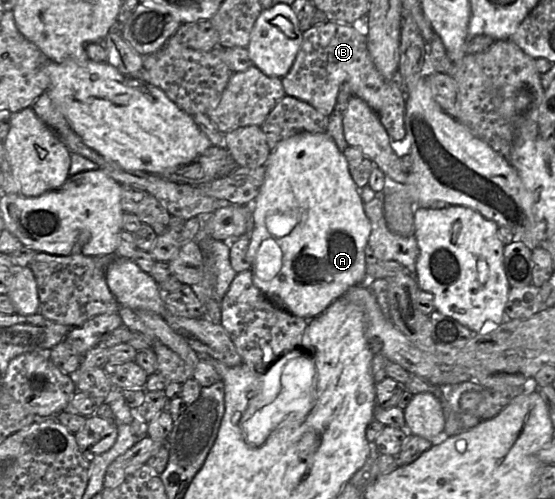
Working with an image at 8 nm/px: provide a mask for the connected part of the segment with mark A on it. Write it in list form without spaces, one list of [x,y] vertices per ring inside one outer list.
[[[302,132],[280,141],[265,166],[265,180],[253,204],[254,228],[248,249],[253,281],[275,304],[311,320],[348,289],[367,280],[365,247],[371,224],[346,157],[327,132]]]

